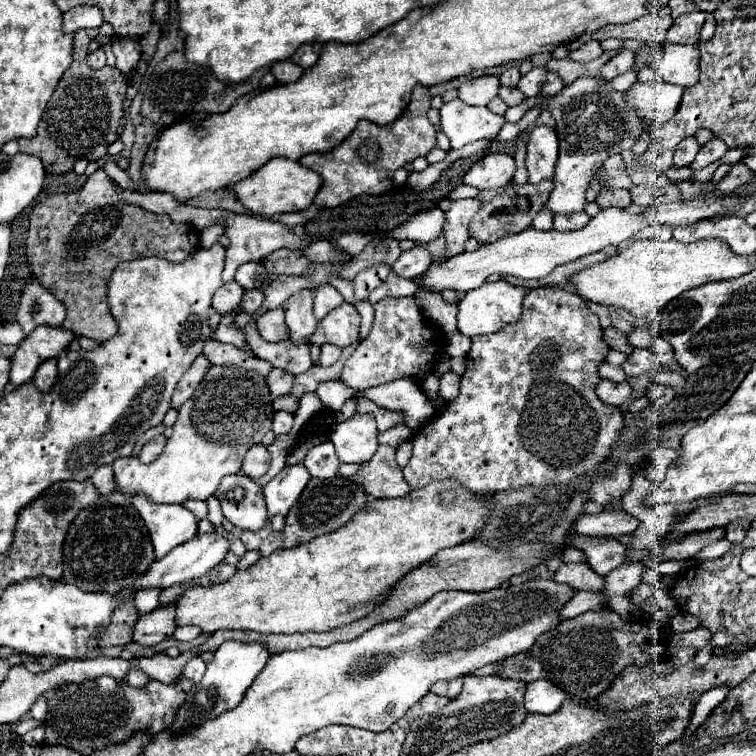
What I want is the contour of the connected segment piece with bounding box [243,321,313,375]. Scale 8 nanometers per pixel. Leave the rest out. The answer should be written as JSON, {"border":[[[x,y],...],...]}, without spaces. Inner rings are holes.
{"border":[[[249,321],[243,329],[245,339],[249,349],[261,357],[267,359],[273,367],[291,371],[293,375],[305,373],[313,361],[311,361],[311,353],[309,353],[309,345],[307,343],[295,343],[295,341],[279,341],[279,343],[269,343],[265,341],[259,331],[255,321]]]}

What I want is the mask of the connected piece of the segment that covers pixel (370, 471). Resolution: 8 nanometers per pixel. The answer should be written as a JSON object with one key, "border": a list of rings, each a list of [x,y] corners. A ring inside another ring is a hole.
{"border":[[[379,445],[377,453],[361,465],[351,481],[361,485],[367,495],[377,499],[403,497],[411,491],[395,461],[395,449],[389,445]]]}

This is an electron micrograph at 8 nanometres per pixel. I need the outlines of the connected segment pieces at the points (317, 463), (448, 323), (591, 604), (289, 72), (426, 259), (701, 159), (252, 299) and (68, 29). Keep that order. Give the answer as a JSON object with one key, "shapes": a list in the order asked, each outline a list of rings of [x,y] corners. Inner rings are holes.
{"shapes":[[[[325,441],[317,447],[313,447],[307,457],[305,457],[305,467],[311,473],[311,477],[335,477],[337,475],[337,467],[339,467],[339,459],[335,455],[335,447],[331,441]]],[[[419,289],[415,293],[415,299],[423,311],[425,317],[429,317],[431,321],[435,321],[439,327],[443,327],[443,331],[451,333],[457,329],[457,305],[447,303],[441,293],[429,293]]],[[[575,591],[575,595],[561,607],[559,617],[561,619],[569,619],[575,615],[581,615],[589,609],[597,609],[597,607],[605,607],[607,605],[607,597],[603,593],[595,593],[595,591]]],[[[279,61],[279,63],[275,63],[271,67],[271,73],[275,75],[275,79],[279,83],[293,83],[293,81],[297,81],[301,77],[303,69],[299,65],[291,63],[291,61]]],[[[417,245],[417,247],[401,253],[401,257],[393,265],[393,271],[399,277],[415,279],[415,277],[419,277],[419,275],[423,275],[427,271],[429,263],[431,263],[429,251],[425,247],[421,247],[421,245]]],[[[713,137],[705,147],[701,147],[701,151],[697,153],[695,161],[693,161],[689,167],[691,167],[691,169],[703,169],[703,167],[707,167],[707,165],[723,159],[725,153],[727,153],[727,149],[729,149],[729,147],[727,147],[719,137]]],[[[260,288],[247,290],[243,296],[243,310],[245,313],[253,314],[256,312],[264,301],[264,295]]],[[[75,7],[63,13],[63,33],[77,33],[81,29],[97,29],[103,25],[103,15],[99,7]]]]}

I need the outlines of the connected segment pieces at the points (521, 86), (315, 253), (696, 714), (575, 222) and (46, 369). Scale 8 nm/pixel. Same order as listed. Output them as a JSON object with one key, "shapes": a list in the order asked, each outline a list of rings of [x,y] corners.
{"shapes":[[[[533,67],[527,75],[523,75],[517,83],[517,89],[525,95],[525,97],[535,97],[541,91],[543,85],[543,75],[547,75],[547,71],[543,67]]],[[[315,241],[307,249],[303,249],[303,255],[307,259],[311,259],[313,263],[323,263],[323,261],[325,263],[329,263],[329,261],[333,261],[333,263],[345,263],[349,259],[349,257],[343,255],[343,251],[341,253],[335,251],[329,241]]],[[[723,685],[723,687],[713,687],[711,691],[707,691],[707,693],[701,695],[701,699],[699,699],[695,711],[693,711],[693,719],[691,719],[691,725],[687,729],[687,735],[691,735],[709,717],[709,713],[725,699],[727,693],[729,693],[729,687]]],[[[577,211],[577,213],[567,213],[567,215],[555,215],[553,221],[553,229],[557,231],[571,231],[571,229],[581,229],[587,225],[591,217],[585,211]]],[[[47,359],[35,373],[33,383],[39,391],[49,391],[51,385],[55,383],[55,375],[57,375],[57,361],[55,359]]]]}

